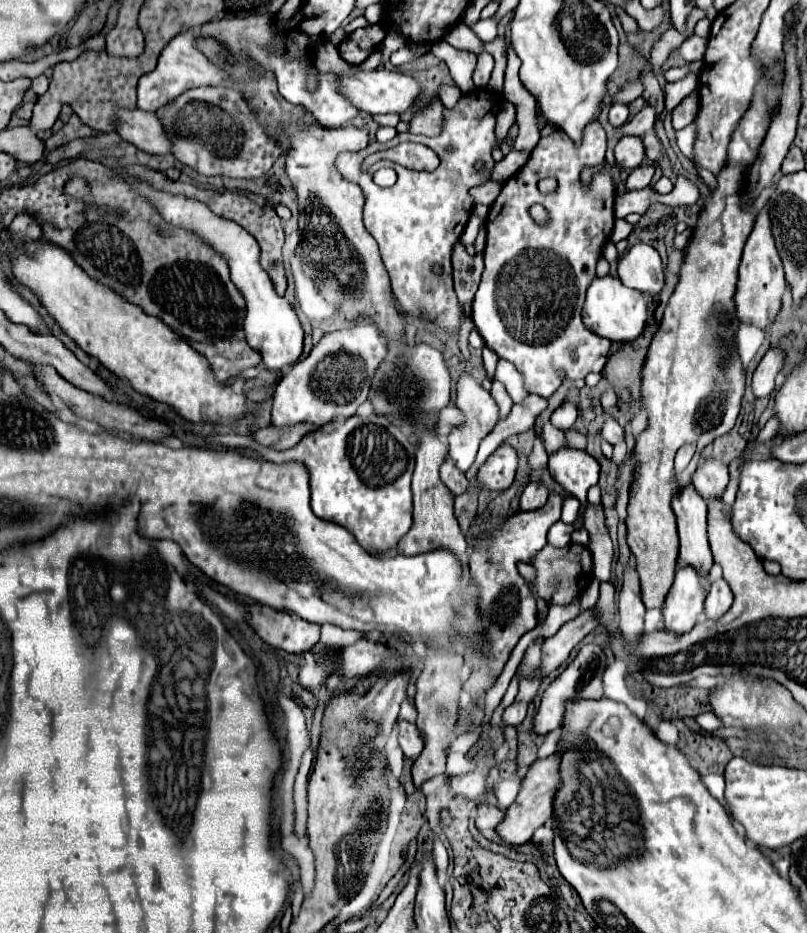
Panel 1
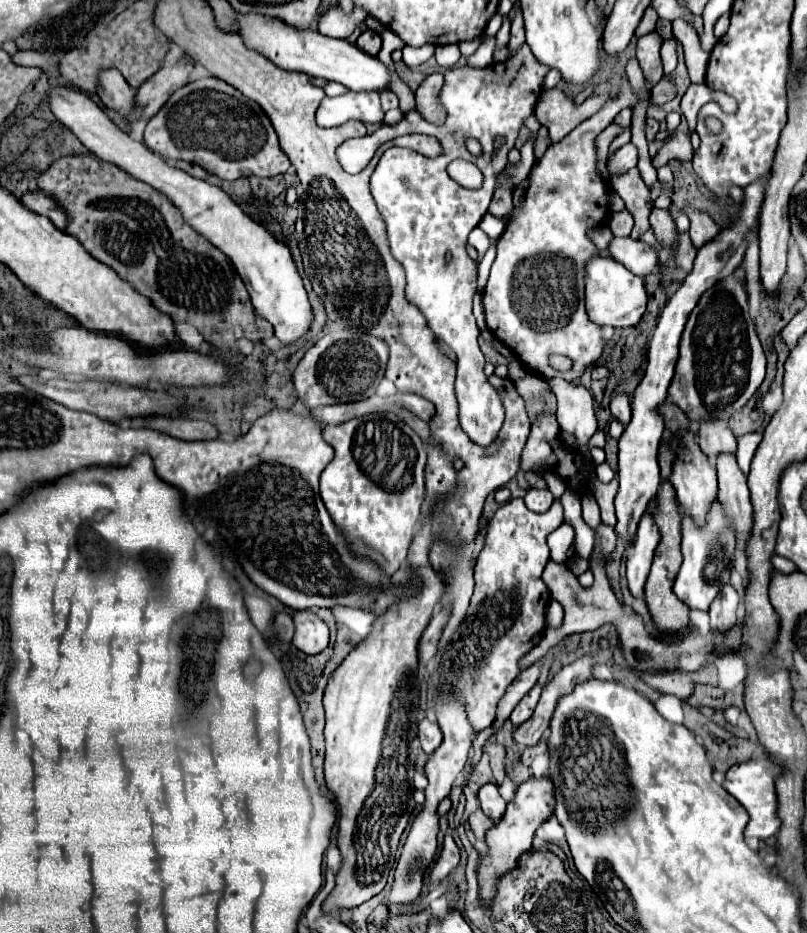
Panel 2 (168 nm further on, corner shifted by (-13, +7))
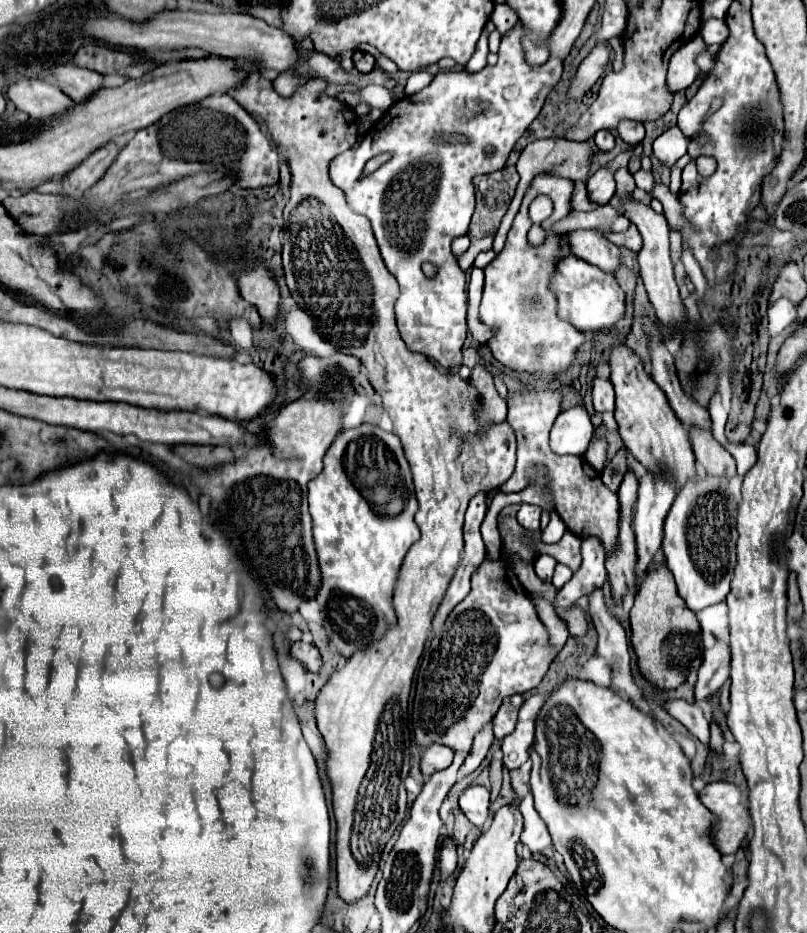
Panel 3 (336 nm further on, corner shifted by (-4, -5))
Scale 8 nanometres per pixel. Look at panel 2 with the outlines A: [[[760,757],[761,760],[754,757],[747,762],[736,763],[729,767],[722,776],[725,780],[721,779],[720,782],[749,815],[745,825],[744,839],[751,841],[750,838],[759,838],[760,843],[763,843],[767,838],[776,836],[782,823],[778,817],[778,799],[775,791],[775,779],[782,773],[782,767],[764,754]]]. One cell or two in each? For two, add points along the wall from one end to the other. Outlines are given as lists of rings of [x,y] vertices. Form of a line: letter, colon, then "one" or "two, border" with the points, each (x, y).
A: one

